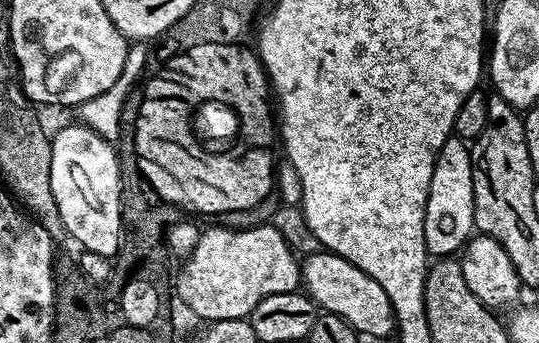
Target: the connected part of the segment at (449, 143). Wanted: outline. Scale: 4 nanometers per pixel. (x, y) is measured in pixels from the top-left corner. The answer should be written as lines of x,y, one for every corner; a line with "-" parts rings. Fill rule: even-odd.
451,135
439,151
434,164
424,215
424,243
431,258
453,258
475,232
470,150
471,146
461,137

